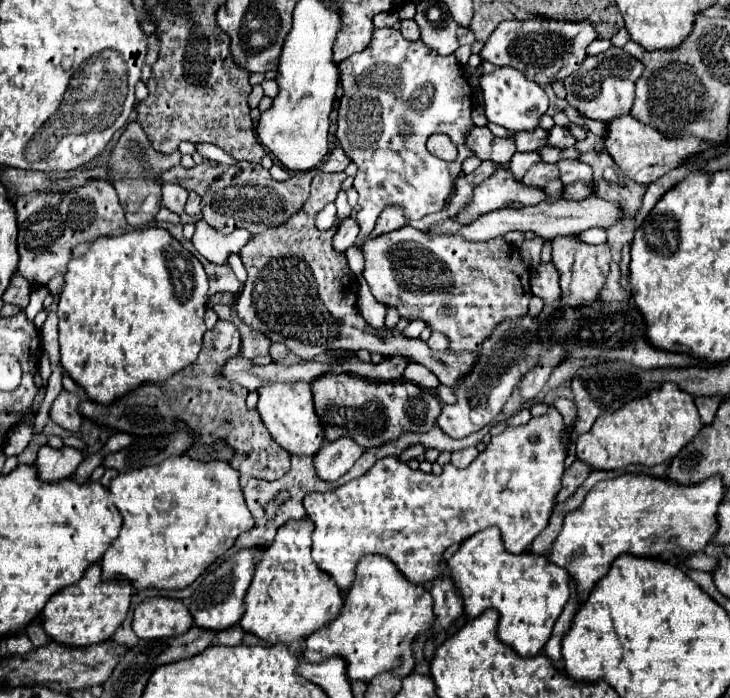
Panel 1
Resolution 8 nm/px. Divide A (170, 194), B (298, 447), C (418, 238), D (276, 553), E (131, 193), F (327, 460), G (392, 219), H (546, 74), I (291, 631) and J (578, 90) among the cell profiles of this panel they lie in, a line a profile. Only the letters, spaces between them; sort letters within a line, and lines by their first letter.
A
B
C
D I
E
F
G
H
J

